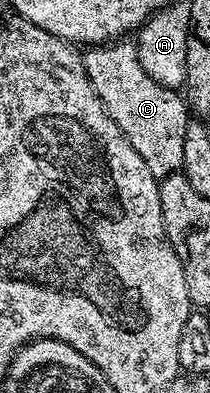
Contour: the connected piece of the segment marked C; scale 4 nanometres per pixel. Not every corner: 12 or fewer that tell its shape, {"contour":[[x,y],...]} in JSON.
{"contour":[[129,39],[82,65],[155,178],[181,173],[188,105]]}

